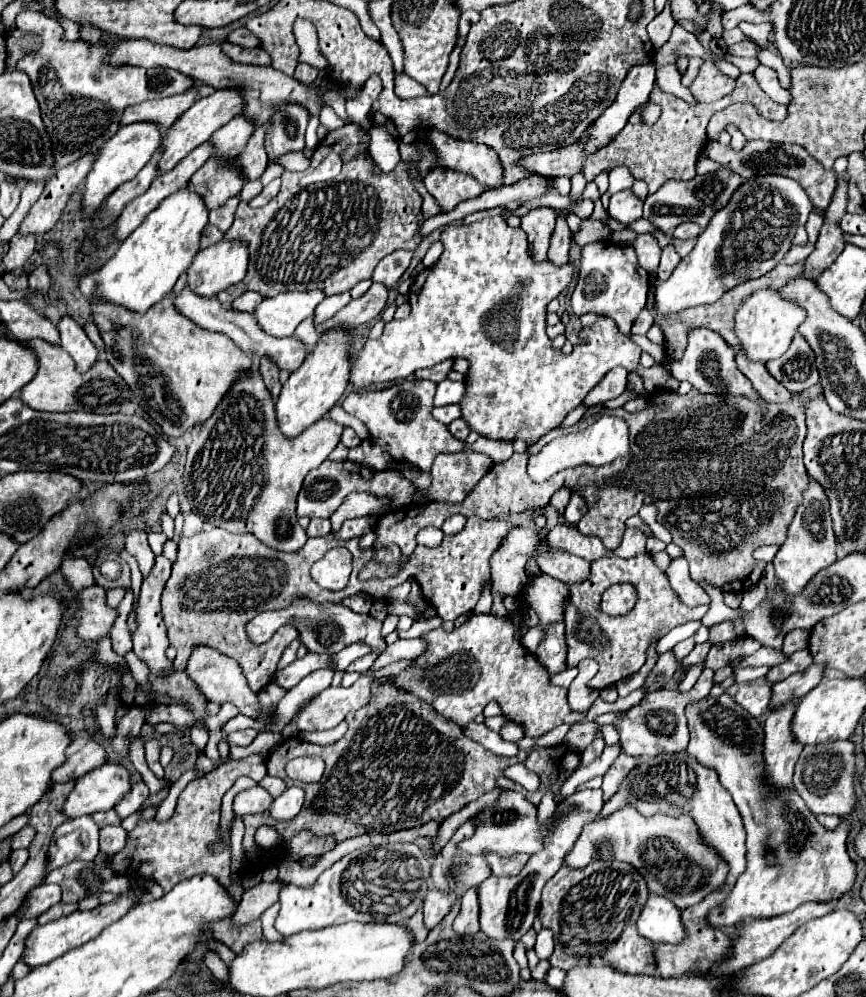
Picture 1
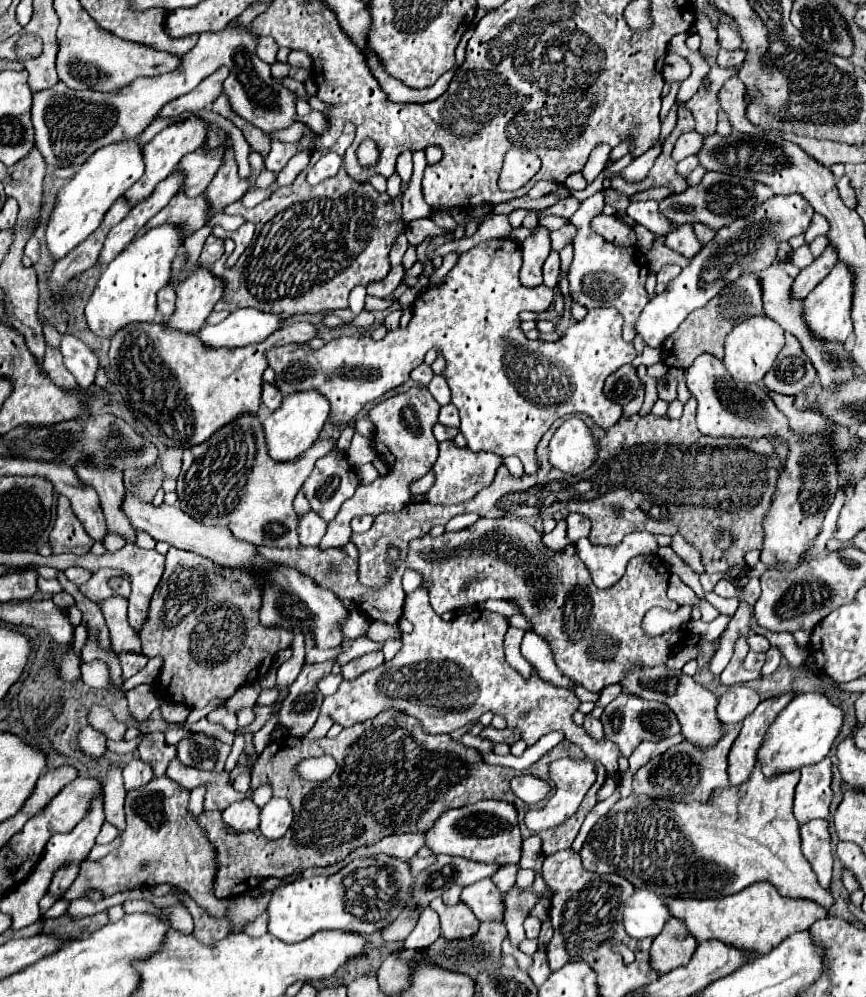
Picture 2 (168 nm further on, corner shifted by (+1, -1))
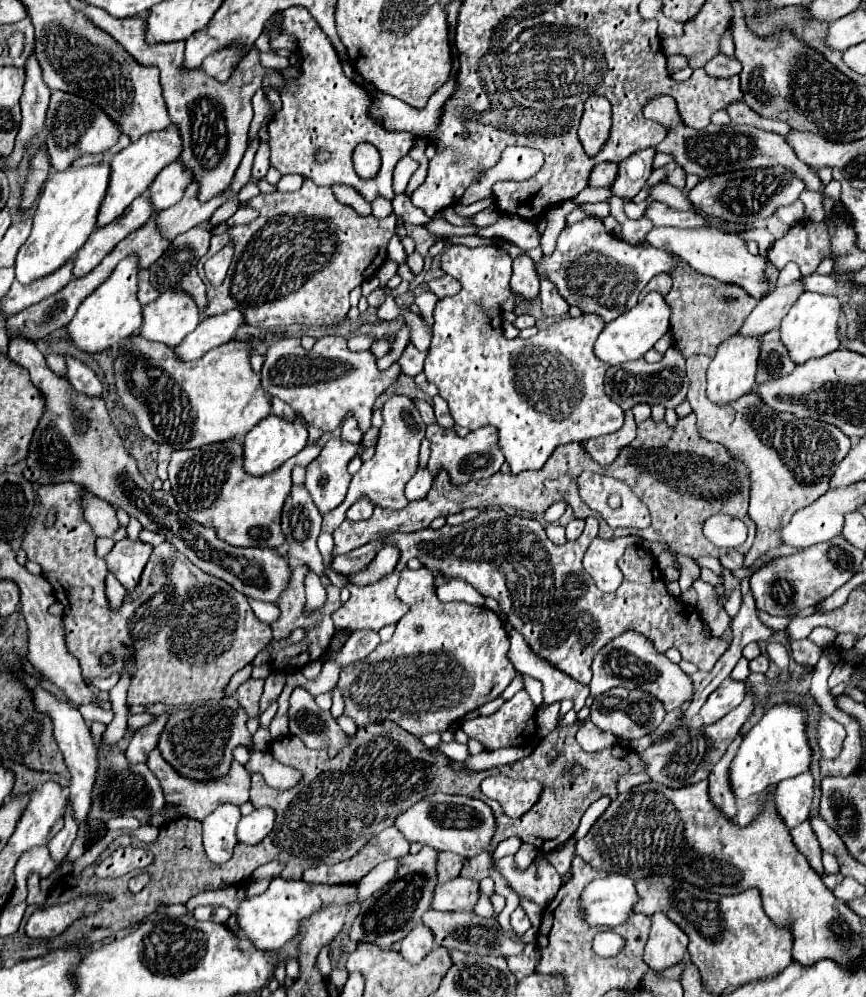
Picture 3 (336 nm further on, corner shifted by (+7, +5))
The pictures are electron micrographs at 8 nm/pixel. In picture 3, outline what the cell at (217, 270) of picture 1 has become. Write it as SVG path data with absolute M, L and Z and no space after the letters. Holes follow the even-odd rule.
M174 291L162 293L156 301L142 309L146 317L140 327L140 337L148 341L158 341L168 347L178 345L190 331L200 323L200 311L188 295Z

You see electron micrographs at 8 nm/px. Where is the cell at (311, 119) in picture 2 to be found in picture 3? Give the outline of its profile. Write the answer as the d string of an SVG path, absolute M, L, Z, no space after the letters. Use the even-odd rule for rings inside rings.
M258 89L258 91L254 93L254 97L252 97L252 107L254 107L254 119L252 119L250 137L258 135L262 123L264 123L264 119L266 119L268 115L274 115L274 109L272 109L270 101L268 101L266 97L262 97L262 91L260 91L260 89Z

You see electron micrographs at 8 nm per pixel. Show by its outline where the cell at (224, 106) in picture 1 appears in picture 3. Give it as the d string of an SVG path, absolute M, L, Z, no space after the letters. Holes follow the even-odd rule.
M172 125L168 129L164 129L164 131L146 133L138 141L130 143L126 149L116 153L112 157L112 161L110 161L110 183L108 183L106 197L104 197L102 205L100 205L96 225L104 227L104 225L112 223L114 219L118 219L130 207L130 203L150 187L154 177L166 165L176 161L176 155L180 155L180 135L176 135L176 127L172 127Z

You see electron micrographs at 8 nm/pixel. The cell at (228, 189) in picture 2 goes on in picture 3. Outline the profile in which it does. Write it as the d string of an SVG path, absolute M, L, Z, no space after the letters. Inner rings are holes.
M190 183L184 189L184 197L176 205L160 211L156 215L154 223L160 229L160 235L164 235L164 239L172 241L176 235L180 235L196 225L206 223L224 201L226 201L226 193L208 203L200 203L196 199L196 187L192 187L192 183Z

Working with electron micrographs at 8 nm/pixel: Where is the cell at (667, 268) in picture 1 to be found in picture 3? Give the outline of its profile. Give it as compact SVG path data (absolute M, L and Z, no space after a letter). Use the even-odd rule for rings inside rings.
M656 275L656 277L644 287L644 291L640 293L640 299L644 299L644 297L646 297L648 293L652 293L652 291L656 291L656 293L660 293L660 295L668 295L670 287L672 287L670 275Z

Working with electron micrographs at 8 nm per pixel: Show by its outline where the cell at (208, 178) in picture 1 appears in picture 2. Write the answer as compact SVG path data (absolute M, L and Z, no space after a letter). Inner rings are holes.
M176 193L170 203L154 217L148 221L148 227L144 227L138 235L142 235L146 229L152 229L156 225L162 225L162 223L174 223L174 221L186 221L186 235L194 233L196 229L204 227L206 221L208 221L208 215L210 215L210 203L204 195L198 195L198 197L188 197L186 193Z

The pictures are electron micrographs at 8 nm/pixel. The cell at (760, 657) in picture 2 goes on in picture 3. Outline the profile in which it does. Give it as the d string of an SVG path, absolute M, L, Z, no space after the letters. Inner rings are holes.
M742 657L738 663L736 663L736 667L732 669L732 673L730 673L730 681L748 681L748 675L750 675L750 669L748 669L748 661Z

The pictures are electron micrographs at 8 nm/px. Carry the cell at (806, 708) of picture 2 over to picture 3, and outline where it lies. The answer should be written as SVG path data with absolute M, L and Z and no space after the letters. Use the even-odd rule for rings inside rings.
M776 705L750 729L744 737L734 761L730 763L728 777L730 789L736 799L760 795L764 789L778 785L784 779L804 773L810 765L812 749L806 741L806 713L794 705Z

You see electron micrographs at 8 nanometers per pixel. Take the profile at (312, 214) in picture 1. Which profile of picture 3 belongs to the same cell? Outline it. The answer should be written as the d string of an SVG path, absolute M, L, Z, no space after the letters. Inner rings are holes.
M304 179L304 185L296 193L262 193L254 197L250 207L260 211L260 217L254 223L228 227L224 235L212 237L208 257L218 253L228 241L234 243L234 257L228 269L228 275L220 287L212 287L204 277L206 283L206 299L208 305L204 309L204 317L220 315L230 309L240 309L244 313L246 325L260 327L260 329L276 329L288 325L308 325L308 327L332 327L344 323L348 317L350 301L348 295L354 287L362 285L364 279L370 279L378 267L386 261L386 245L394 235L396 217L390 215L386 219L360 217L348 205L336 201L330 187L318 187L310 179Z

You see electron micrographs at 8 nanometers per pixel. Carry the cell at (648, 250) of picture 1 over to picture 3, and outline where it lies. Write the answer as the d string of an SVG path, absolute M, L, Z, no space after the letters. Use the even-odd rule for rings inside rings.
M680 261L682 267L676 267L676 273L672 275L672 289L666 295L666 303L672 309L672 319L670 325L676 333L676 345L680 347L684 357L692 357L692 355L708 355L714 357L716 349L722 341L726 341L728 337L736 335L736 331L740 329L740 323L744 323L744 315L748 315L754 307L756 307L756 299L752 299L742 287L732 287L728 283L720 283L718 279L712 277L704 277L692 269L686 267L684 261Z

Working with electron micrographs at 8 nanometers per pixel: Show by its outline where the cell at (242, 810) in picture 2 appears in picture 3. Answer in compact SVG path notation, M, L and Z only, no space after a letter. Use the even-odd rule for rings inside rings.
M228 803L220 805L202 821L204 849L212 863L226 863L232 857L232 849L236 847L236 825L240 817L240 809Z

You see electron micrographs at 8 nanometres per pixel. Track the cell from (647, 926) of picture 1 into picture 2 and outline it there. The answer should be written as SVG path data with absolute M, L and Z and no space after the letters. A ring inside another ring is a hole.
M636 889L634 897L626 901L624 909L624 927L632 939L656 937L668 923L670 909L668 905L648 889Z

